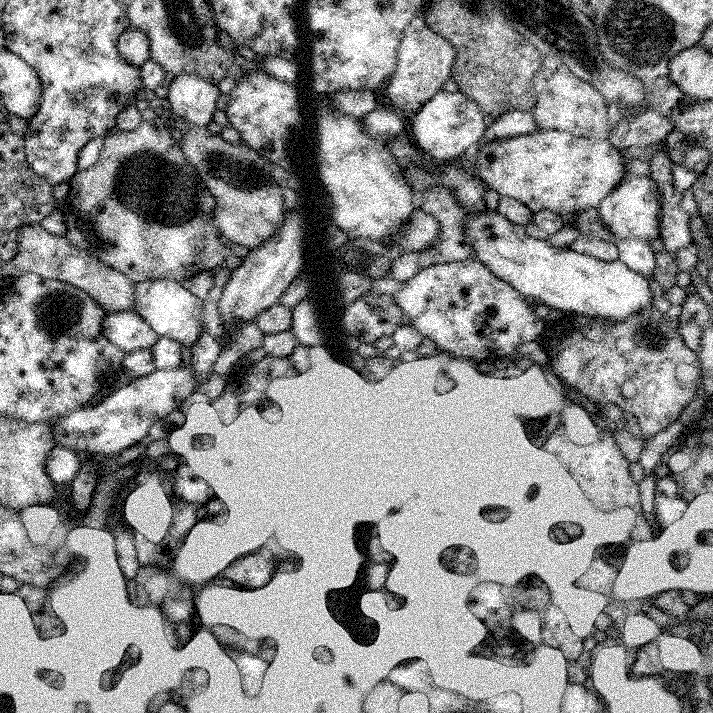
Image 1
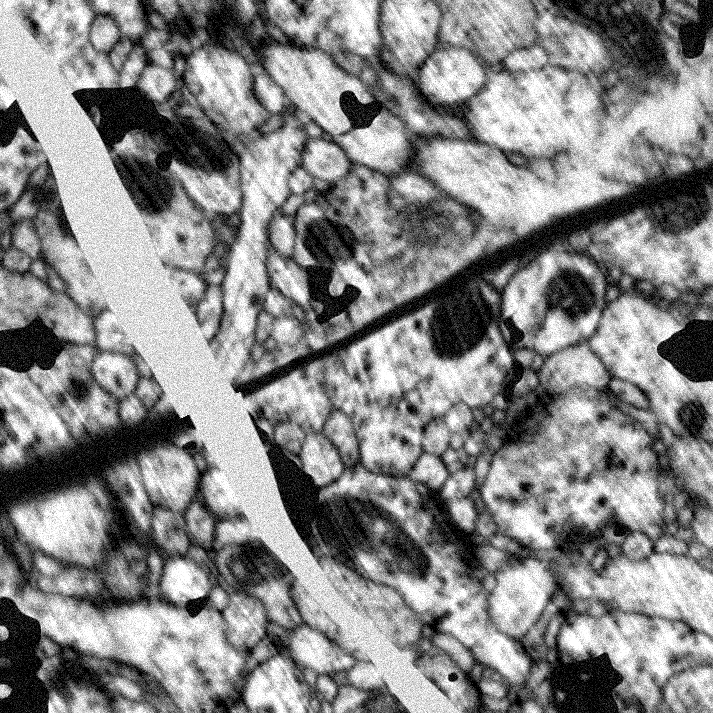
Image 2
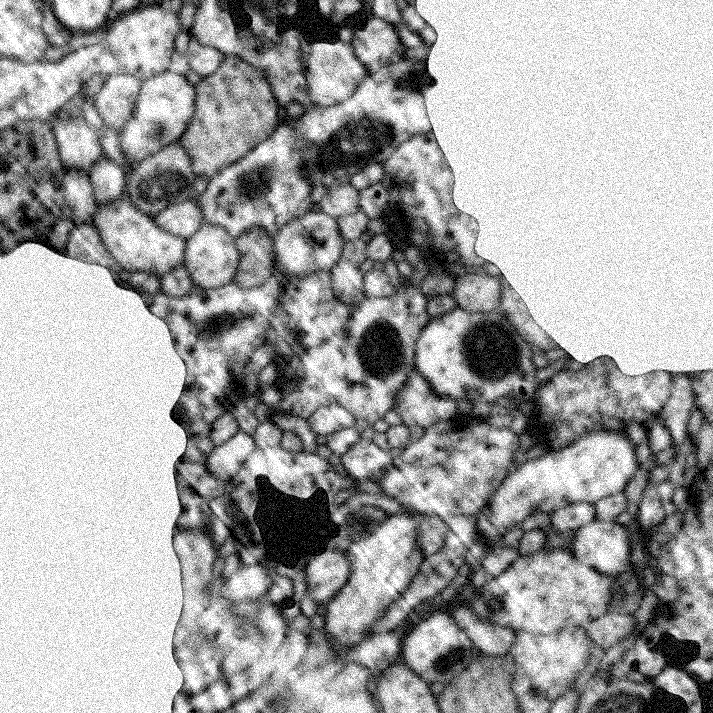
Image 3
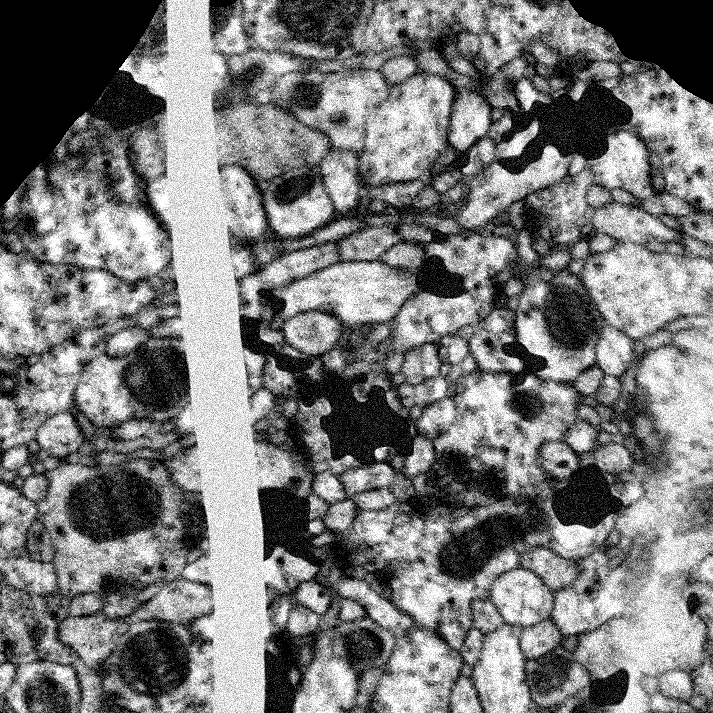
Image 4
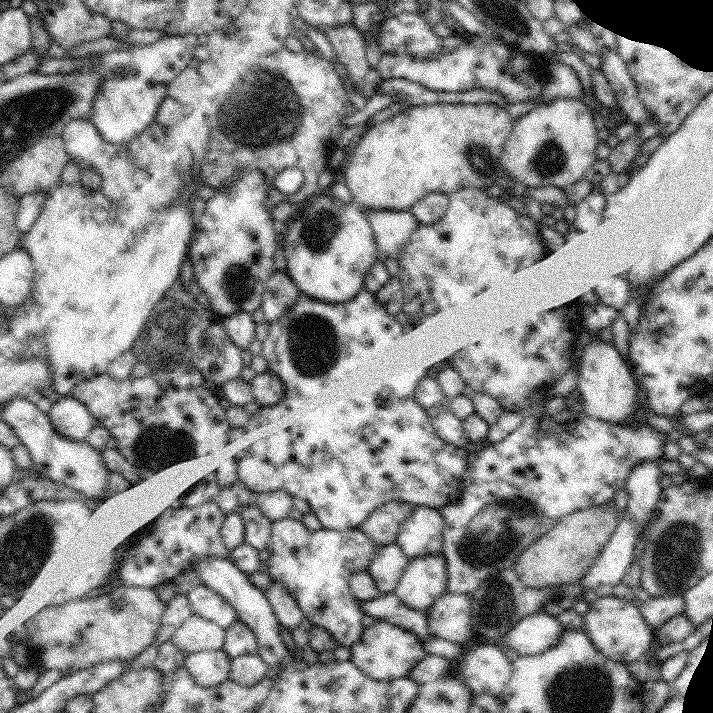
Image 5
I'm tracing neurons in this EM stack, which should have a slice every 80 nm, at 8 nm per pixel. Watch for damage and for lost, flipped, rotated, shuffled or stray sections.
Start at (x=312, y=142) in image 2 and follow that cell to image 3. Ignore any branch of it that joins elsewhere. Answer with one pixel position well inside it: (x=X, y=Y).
(x=327, y=573)

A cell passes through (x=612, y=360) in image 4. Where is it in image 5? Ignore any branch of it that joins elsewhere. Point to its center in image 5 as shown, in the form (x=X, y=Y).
(x=392, y=227)

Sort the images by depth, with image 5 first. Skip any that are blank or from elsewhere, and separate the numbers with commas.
5, 2, 1, 3, 4

